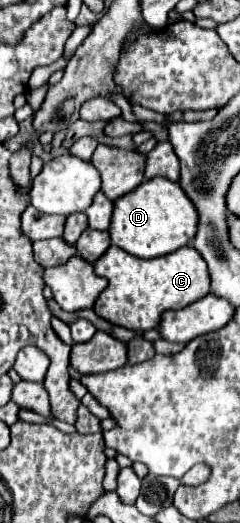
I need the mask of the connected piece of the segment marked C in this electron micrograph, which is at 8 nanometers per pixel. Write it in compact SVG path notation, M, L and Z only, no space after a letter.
M111 245L93 263L93 269L99 277L105 277L109 281L109 285L95 301L95 313L109 323L133 329L137 333L155 329L163 311L183 309L209 293L209 275L205 261L193 247L181 247L169 255L155 259L139 259Z

